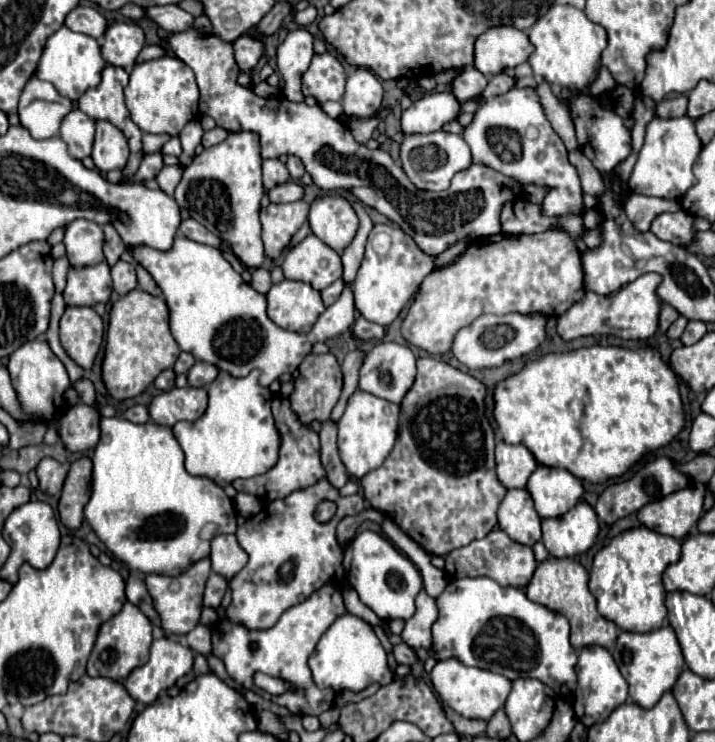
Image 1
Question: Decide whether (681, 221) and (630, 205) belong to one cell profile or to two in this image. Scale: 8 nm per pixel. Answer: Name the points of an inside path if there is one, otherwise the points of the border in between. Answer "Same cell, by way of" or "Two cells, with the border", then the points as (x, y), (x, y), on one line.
Two cells, with the border (649, 234), (651, 225), (653, 224), (653, 221), (655, 220), (656, 216), (662, 215), (663, 213), (675, 212), (682, 208)

